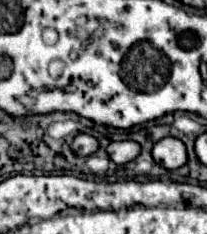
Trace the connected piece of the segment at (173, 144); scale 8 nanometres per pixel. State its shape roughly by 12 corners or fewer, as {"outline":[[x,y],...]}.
{"outline":[[176,137],[160,139],[152,155],[166,169],[186,163],[186,145]]}

